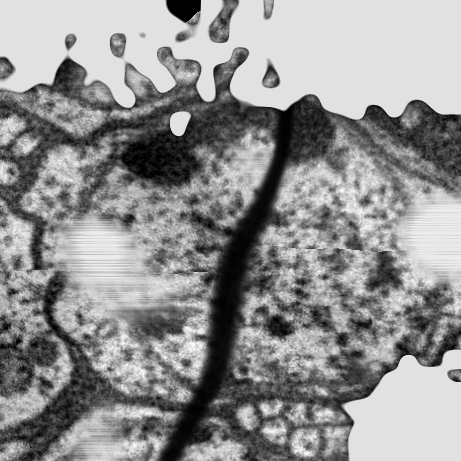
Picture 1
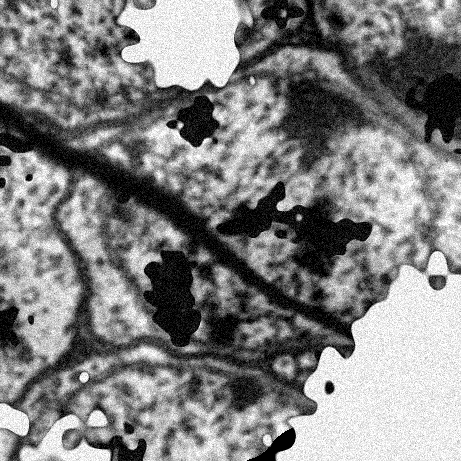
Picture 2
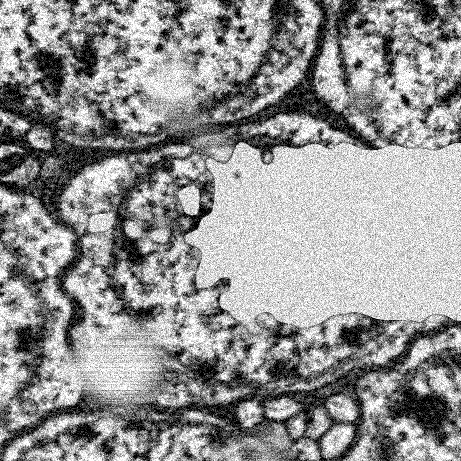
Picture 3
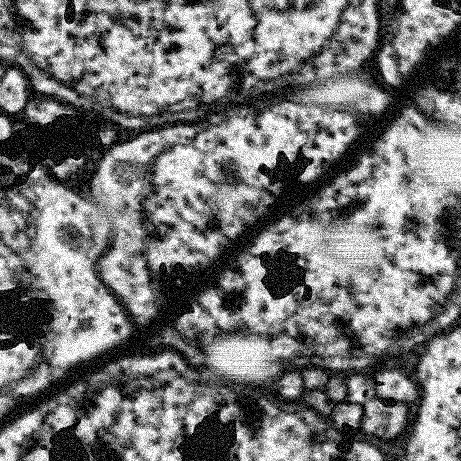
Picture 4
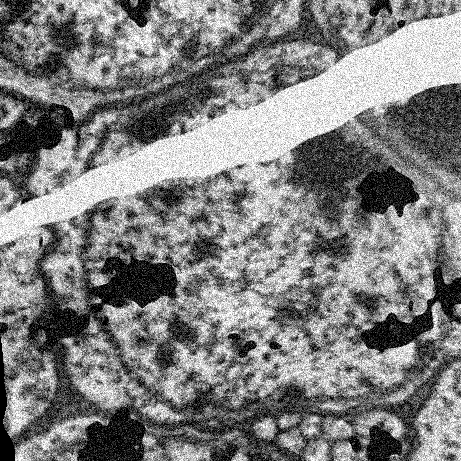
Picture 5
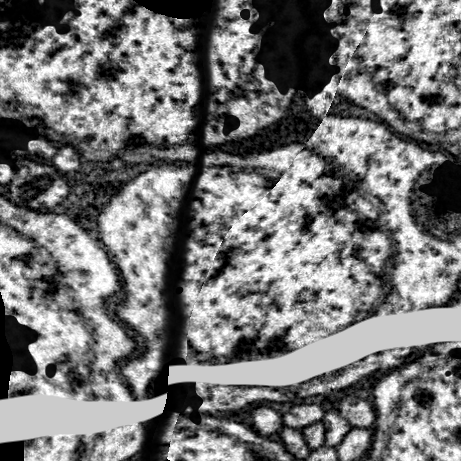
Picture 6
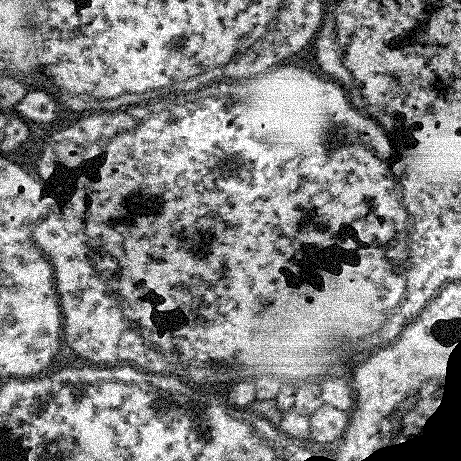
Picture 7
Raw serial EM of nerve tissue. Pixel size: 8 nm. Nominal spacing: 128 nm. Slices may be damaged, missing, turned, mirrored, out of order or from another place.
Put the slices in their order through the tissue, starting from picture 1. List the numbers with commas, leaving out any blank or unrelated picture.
1, 5, 2, 4, 7, 3, 6

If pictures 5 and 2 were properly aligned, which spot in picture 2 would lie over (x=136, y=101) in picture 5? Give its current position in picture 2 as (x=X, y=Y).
(x=123, y=115)

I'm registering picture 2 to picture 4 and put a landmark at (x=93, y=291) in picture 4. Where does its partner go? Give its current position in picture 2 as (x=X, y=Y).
(x=51, y=241)

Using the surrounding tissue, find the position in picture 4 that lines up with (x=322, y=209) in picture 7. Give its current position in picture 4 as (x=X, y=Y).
(x=359, y=189)

